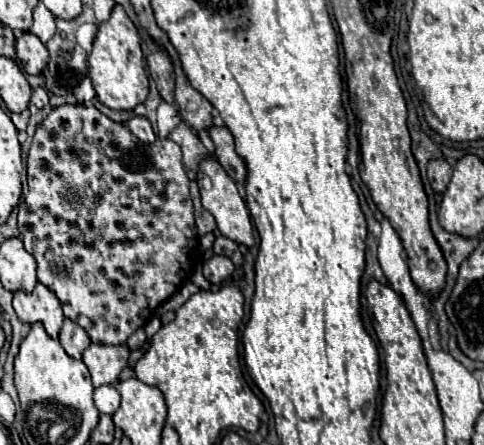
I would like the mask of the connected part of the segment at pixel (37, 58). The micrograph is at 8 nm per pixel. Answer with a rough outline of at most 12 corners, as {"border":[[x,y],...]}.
{"border":[[30,32],[16,40],[24,72],[42,74],[48,50]]}

